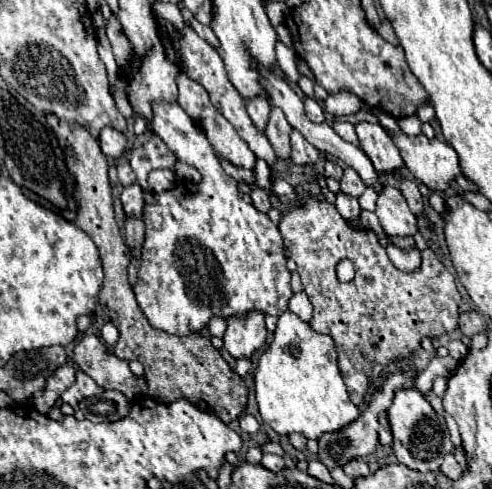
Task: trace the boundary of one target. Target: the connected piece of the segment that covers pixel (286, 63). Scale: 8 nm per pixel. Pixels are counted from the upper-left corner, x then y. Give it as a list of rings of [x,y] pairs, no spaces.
[[[277,42],[275,50],[277,50],[277,62],[279,62],[283,74],[287,76],[287,80],[289,80],[289,82],[297,82],[299,72],[297,72],[297,68],[295,68],[295,54],[293,54],[293,50],[287,48],[283,42]]]

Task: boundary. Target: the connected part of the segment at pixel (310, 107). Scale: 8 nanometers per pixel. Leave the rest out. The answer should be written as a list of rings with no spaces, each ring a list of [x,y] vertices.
[[[305,98],[305,112],[311,122],[325,122],[325,112],[315,98]]]

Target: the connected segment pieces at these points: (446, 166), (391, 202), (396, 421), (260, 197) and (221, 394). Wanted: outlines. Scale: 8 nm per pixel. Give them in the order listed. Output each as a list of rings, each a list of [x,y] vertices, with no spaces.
[[[379,108],[373,110],[373,112],[377,114],[379,124],[385,126],[385,128],[389,130],[389,134],[393,134],[393,140],[395,140],[395,144],[397,144],[397,148],[399,148],[399,152],[401,152],[401,158],[405,160],[405,166],[409,168],[409,172],[411,172],[419,182],[423,182],[427,188],[431,188],[431,190],[445,190],[445,188],[449,186],[449,182],[451,182],[457,174],[461,174],[459,156],[457,156],[457,152],[453,150],[453,146],[449,146],[447,142],[441,142],[441,140],[437,140],[437,138],[431,138],[431,140],[429,140],[425,134],[405,136],[405,134],[399,130],[397,120],[395,120],[391,114],[387,114],[387,112],[379,110]]]
[[[383,186],[377,198],[379,222],[387,236],[413,236],[417,232],[417,218],[407,206],[399,188]]]
[[[417,388],[397,390],[387,416],[393,432],[393,452],[397,460],[417,472],[437,472],[443,462],[443,456],[453,450],[445,418],[435,414],[433,406]]]
[[[253,188],[253,190],[251,190],[251,198],[253,198],[253,206],[255,206],[257,210],[269,212],[271,202],[269,202],[269,196],[267,196],[267,192],[265,192],[263,188]]]
[[[47,114],[47,122],[57,134],[57,140],[65,152],[67,168],[75,178],[75,200],[79,204],[77,226],[95,242],[105,270],[105,282],[99,292],[99,302],[107,308],[111,322],[119,330],[119,340],[113,348],[113,354],[123,360],[141,360],[147,376],[148,396],[155,398],[157,402],[175,402],[179,398],[187,398],[193,406],[203,412],[215,414],[225,424],[237,420],[247,410],[245,378],[233,372],[233,368],[223,360],[221,352],[213,348],[209,338],[201,336],[199,332],[187,336],[171,336],[163,330],[155,330],[137,304],[135,292],[127,278],[131,248],[123,242],[113,216],[111,184],[107,178],[107,156],[103,154],[99,142],[83,126],[69,124],[55,114]]]

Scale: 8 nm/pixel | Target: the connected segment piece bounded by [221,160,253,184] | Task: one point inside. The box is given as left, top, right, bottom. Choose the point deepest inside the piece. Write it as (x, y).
(239, 174)

